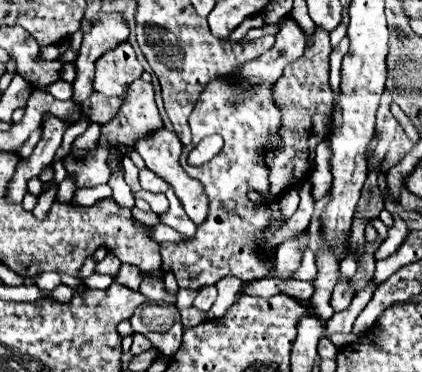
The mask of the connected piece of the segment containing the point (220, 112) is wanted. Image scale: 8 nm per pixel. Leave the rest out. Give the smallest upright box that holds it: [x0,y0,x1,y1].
[160,17,306,291]

